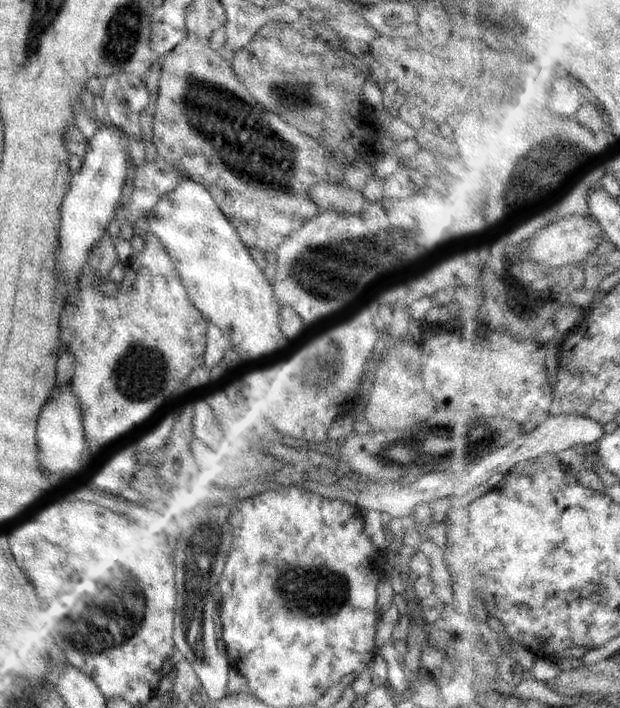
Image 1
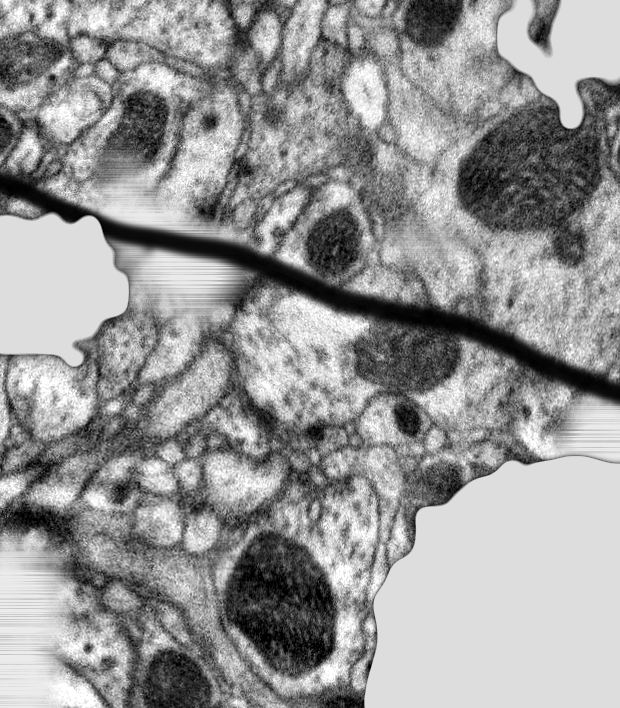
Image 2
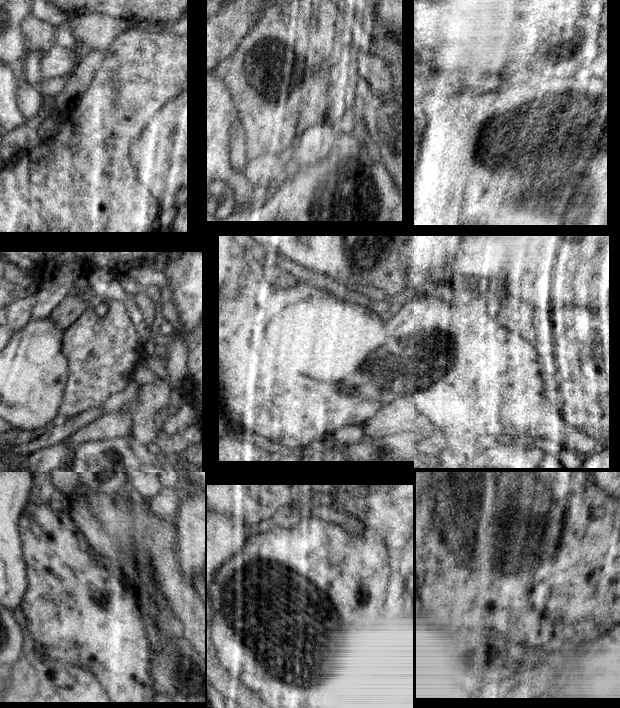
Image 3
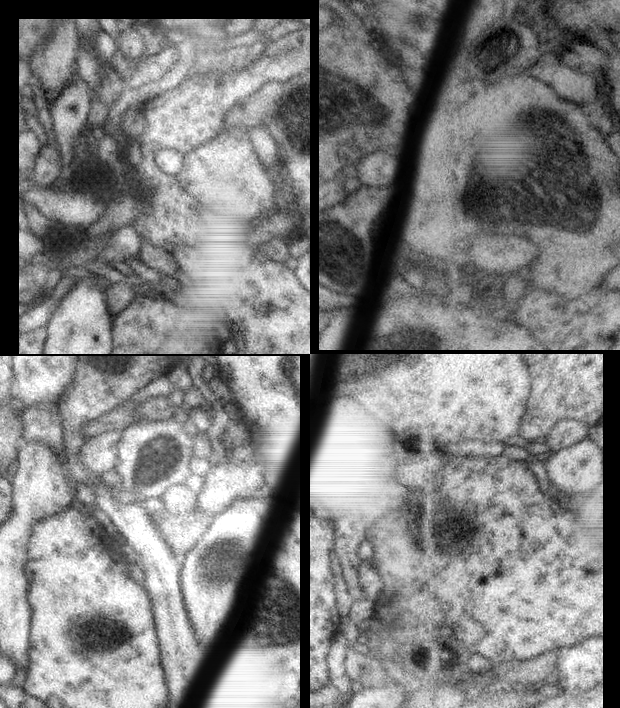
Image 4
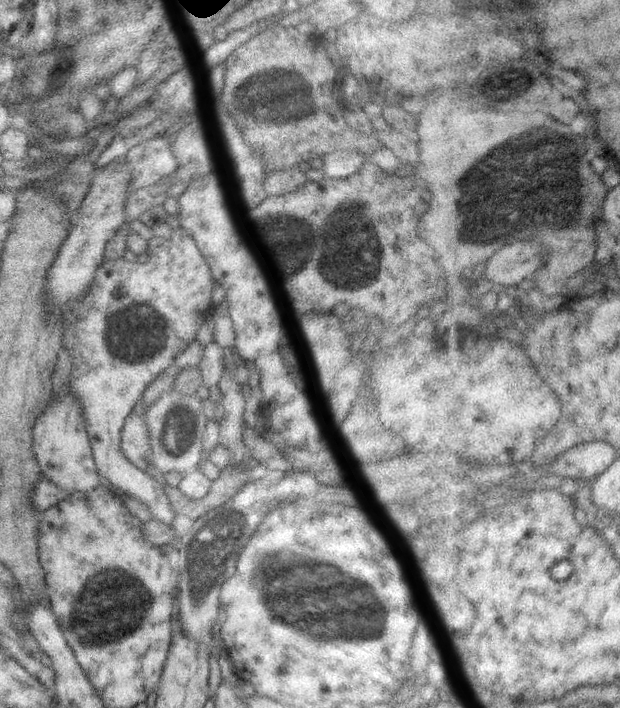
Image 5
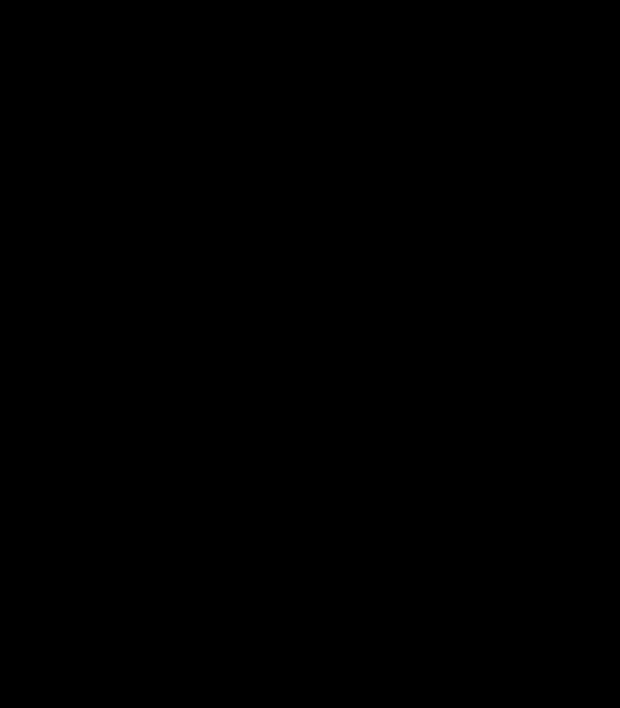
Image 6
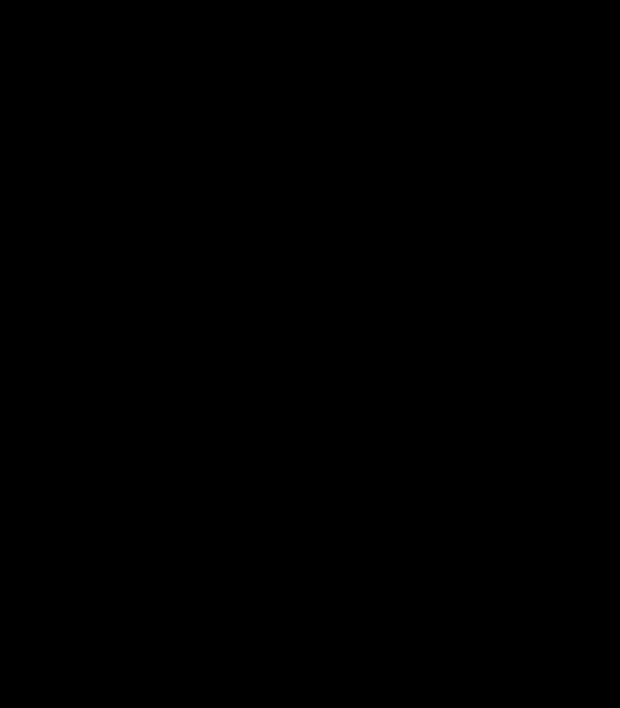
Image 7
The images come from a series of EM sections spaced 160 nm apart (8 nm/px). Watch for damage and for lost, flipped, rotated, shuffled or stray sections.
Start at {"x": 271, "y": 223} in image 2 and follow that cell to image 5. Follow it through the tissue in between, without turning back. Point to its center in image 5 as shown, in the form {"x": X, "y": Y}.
{"x": 340, "y": 163}

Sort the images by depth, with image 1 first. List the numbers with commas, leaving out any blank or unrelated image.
1, 5, 4, 3, 2

